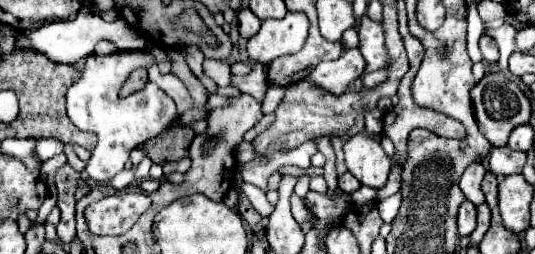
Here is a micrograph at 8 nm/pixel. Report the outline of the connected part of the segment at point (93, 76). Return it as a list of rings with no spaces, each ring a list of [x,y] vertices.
[[[117,51],[111,55],[89,55],[85,59],[81,77],[67,91],[67,115],[77,127],[91,127],[99,141],[91,159],[85,165],[85,173],[95,183],[109,183],[119,171],[123,171],[129,155],[139,145],[157,137],[169,121],[175,117],[175,101],[161,91],[155,83],[147,83],[141,91],[121,97],[119,91],[127,77],[143,67],[155,65],[151,51]]]

